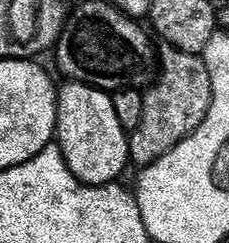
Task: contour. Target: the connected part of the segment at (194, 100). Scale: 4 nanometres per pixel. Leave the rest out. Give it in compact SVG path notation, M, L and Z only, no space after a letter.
M170 49L168 53L166 58L164 55L159 79L144 91L143 120L139 128L129 134L129 160L137 168L154 165L186 137L195 133L211 108L212 82L203 58L175 49Z

